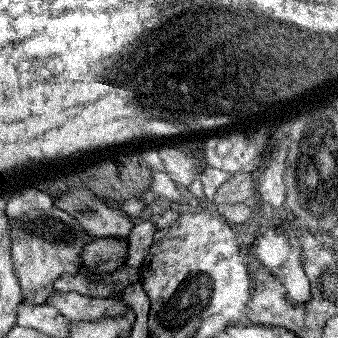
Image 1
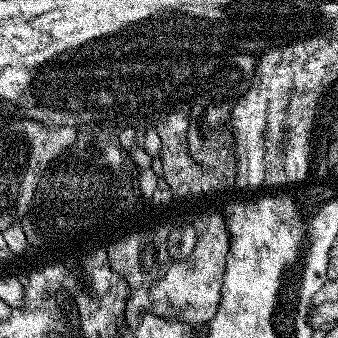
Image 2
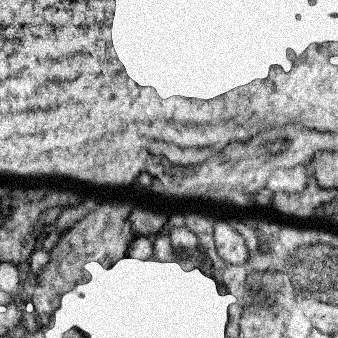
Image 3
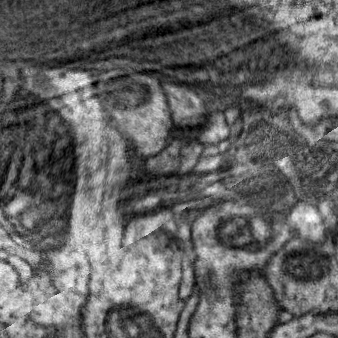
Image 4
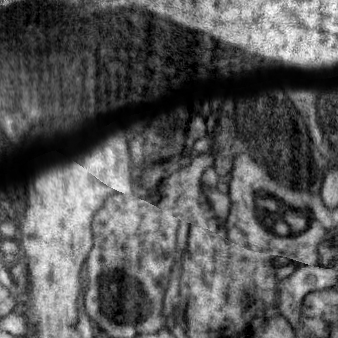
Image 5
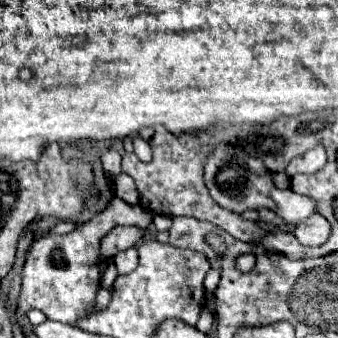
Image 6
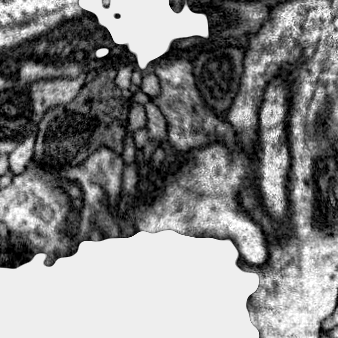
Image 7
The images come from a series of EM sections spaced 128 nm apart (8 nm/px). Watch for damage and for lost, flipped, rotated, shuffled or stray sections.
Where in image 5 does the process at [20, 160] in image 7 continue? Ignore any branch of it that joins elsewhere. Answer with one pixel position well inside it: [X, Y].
[332, 188]

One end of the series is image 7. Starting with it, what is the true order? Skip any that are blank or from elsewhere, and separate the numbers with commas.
7, 2, 5, 4, 1, 6, 3

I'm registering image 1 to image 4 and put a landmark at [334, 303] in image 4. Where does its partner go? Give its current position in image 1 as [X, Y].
[5, 260]

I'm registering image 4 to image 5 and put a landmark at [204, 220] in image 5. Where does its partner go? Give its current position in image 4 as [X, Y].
[167, 252]

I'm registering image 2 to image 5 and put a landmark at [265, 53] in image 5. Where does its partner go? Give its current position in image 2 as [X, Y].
[97, 39]

